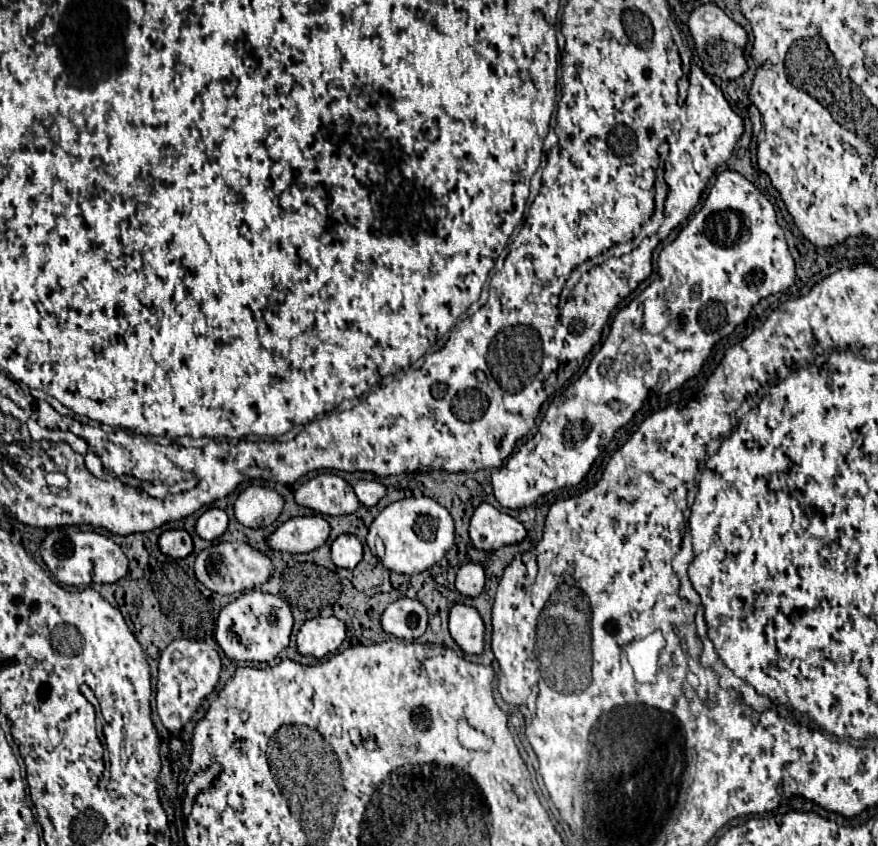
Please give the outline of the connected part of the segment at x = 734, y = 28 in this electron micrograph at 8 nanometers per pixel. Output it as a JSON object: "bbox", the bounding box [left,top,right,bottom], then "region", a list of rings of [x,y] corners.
{"bbox":[688,4,748,80],"region":[[[700,4],[690,14],[688,28],[694,38],[696,52],[702,60],[702,68],[708,76],[718,76],[722,80],[736,80],[748,70],[748,62],[744,56],[748,44],[746,30],[740,24],[736,24],[732,18],[728,18],[726,12],[722,12],[716,4]]]}

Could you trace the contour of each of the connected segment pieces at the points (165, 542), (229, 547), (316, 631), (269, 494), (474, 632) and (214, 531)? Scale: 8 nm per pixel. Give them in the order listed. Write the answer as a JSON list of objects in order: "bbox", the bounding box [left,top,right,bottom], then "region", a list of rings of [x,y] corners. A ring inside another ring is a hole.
[{"bbox":[158,530,194,558],"region":[[[168,530],[168,532],[164,532],[160,536],[158,546],[166,556],[172,556],[172,558],[186,558],[194,548],[192,538],[186,530]]]},{"bbox":[194,542,274,594],"region":[[[216,542],[196,556],[194,564],[196,578],[216,594],[236,594],[244,590],[254,590],[268,582],[274,574],[274,560],[246,542]]]},{"bbox":[296,616,346,658],"region":[[[336,616],[314,618],[304,622],[296,636],[298,652],[314,658],[324,658],[330,652],[336,652],[346,638],[346,622]]]},{"bbox":[234,486,284,528],"region":[[[248,486],[234,502],[236,520],[248,528],[264,528],[278,520],[284,498],[266,486]]]},{"bbox":[450,604,484,654],"region":[[[454,604],[450,610],[450,634],[466,654],[480,654],[484,648],[484,622],[476,608]]]},{"bbox":[196,508,228,540],"region":[[[208,508],[196,522],[196,532],[204,540],[218,540],[228,526],[228,514],[220,508]]]}]

